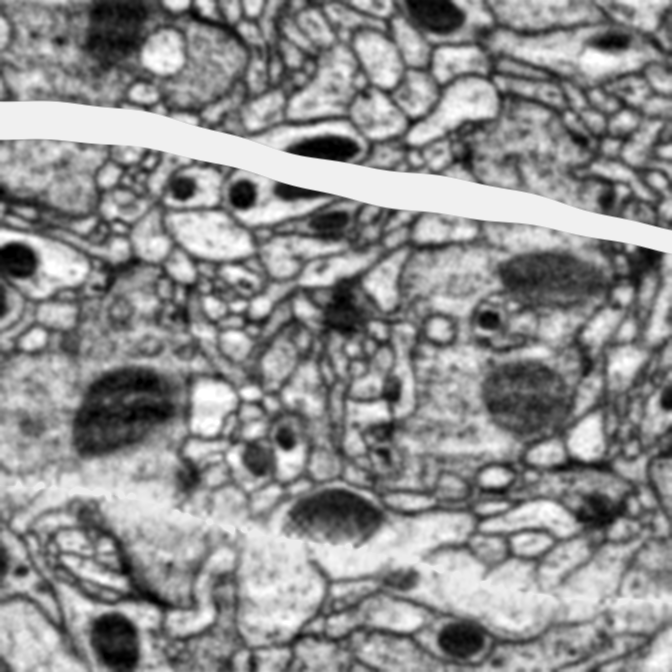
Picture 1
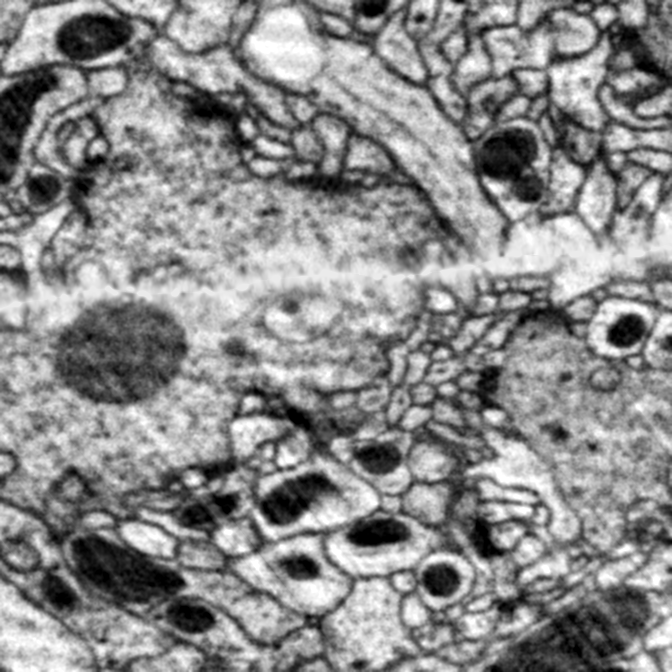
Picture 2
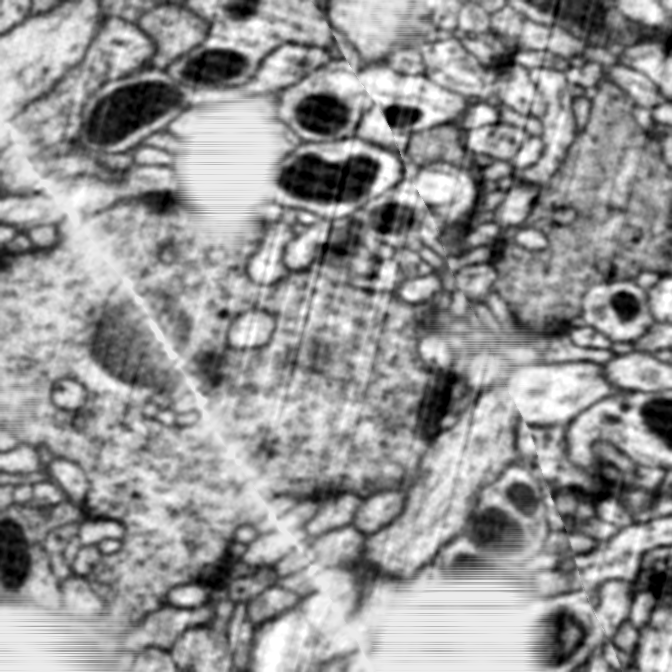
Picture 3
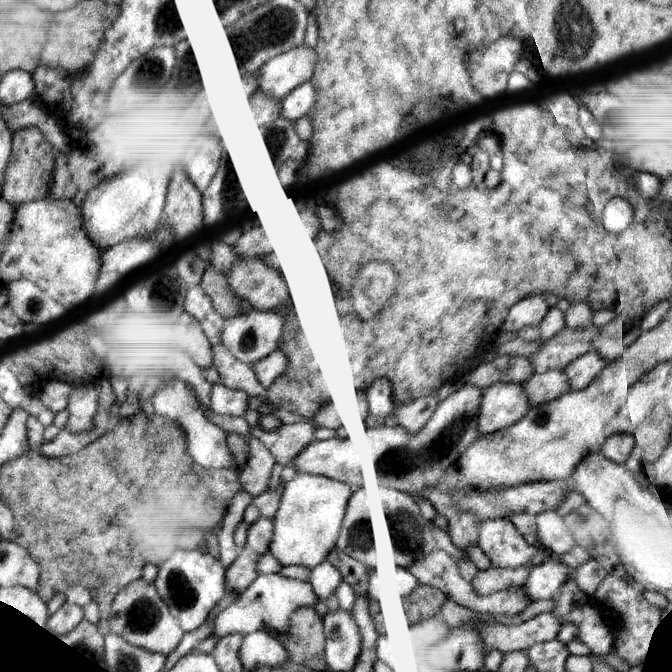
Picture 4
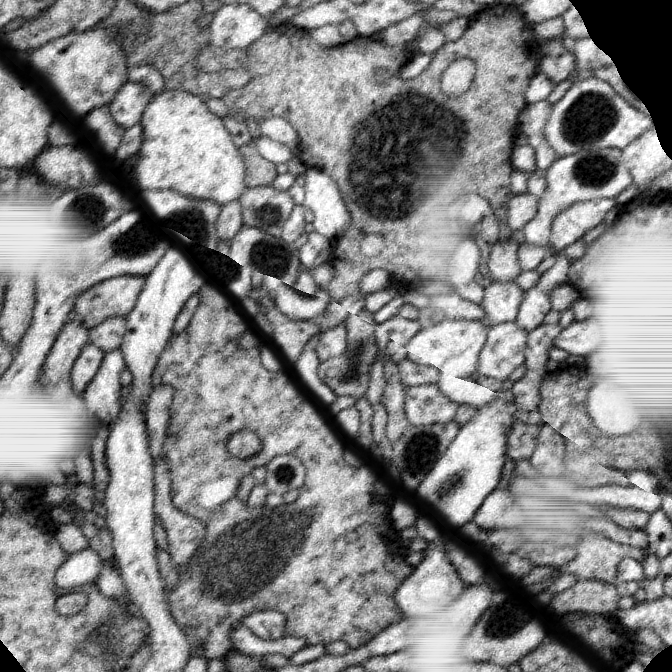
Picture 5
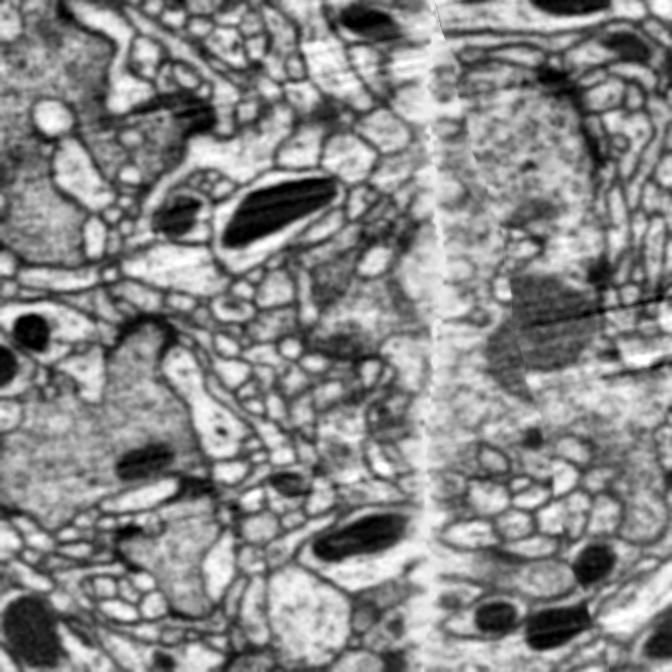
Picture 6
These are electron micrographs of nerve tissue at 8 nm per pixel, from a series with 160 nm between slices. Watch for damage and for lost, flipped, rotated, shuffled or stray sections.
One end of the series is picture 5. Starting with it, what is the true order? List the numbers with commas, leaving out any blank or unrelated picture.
5, 1, 6, 4, 2, 3

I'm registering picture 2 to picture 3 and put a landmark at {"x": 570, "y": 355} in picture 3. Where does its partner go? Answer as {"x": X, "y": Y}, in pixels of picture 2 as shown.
{"x": 571, "y": 294}

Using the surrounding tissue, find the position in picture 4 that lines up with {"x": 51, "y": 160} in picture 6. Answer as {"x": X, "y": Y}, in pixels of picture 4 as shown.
{"x": 355, "y": 669}

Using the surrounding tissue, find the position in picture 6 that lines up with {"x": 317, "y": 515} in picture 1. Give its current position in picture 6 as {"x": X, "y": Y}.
{"x": 363, "y": 523}

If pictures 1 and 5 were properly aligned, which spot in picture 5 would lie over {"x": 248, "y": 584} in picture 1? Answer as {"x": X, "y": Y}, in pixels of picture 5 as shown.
{"x": 209, "y": 113}

